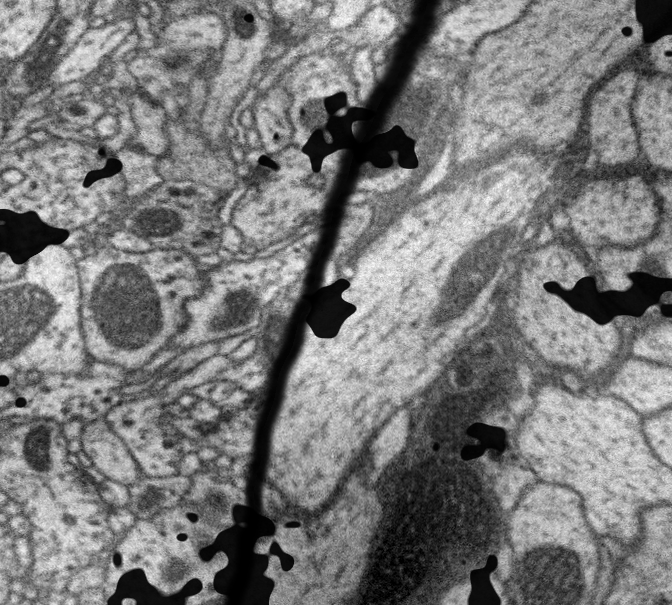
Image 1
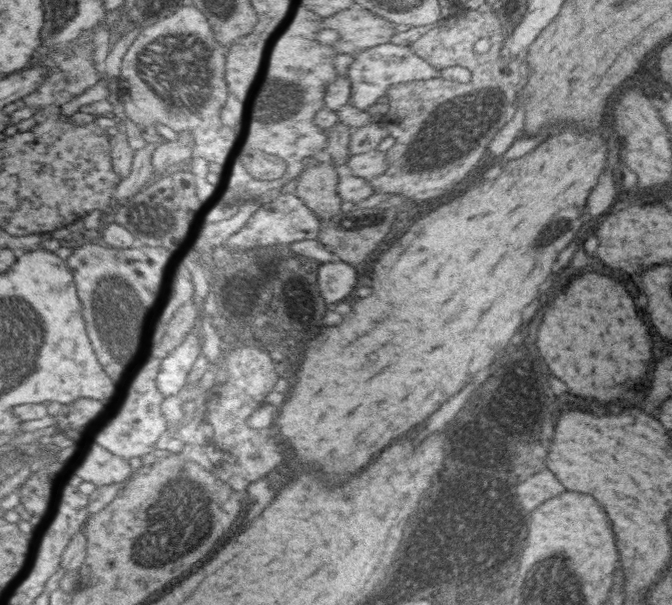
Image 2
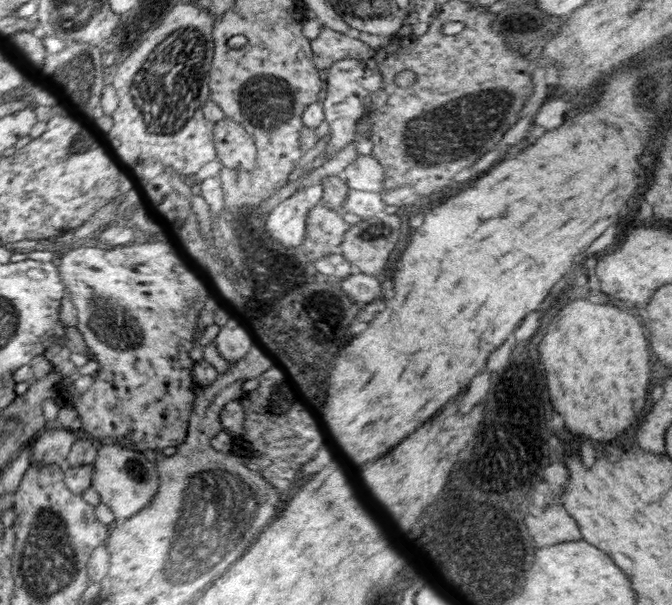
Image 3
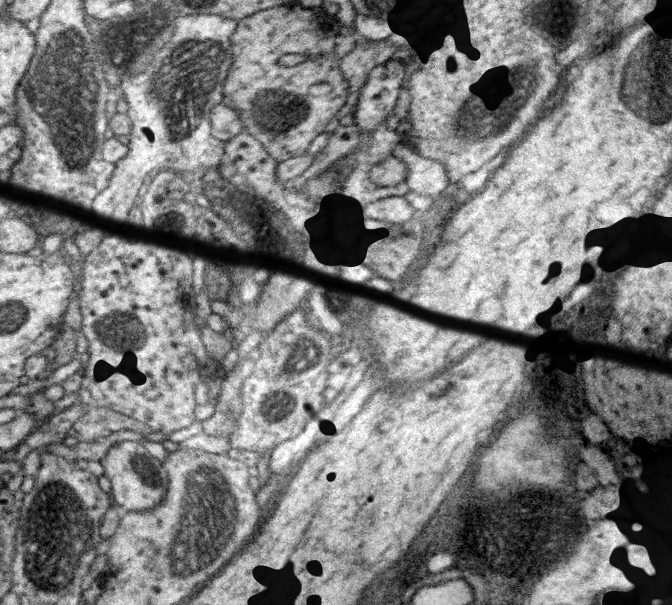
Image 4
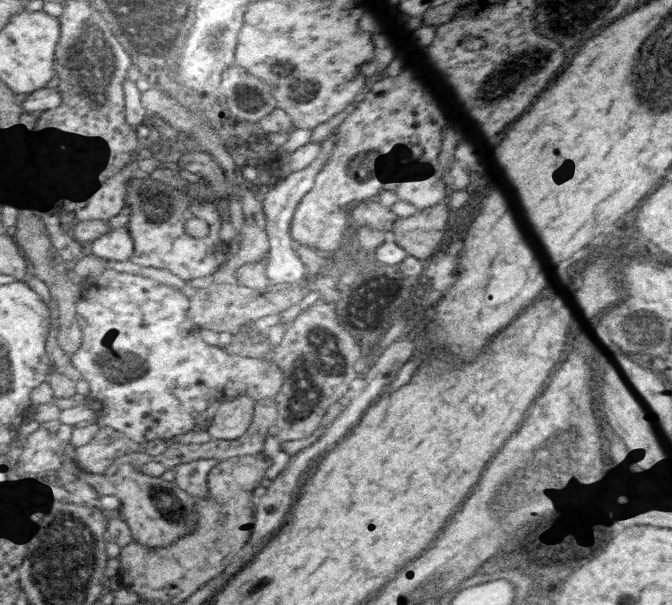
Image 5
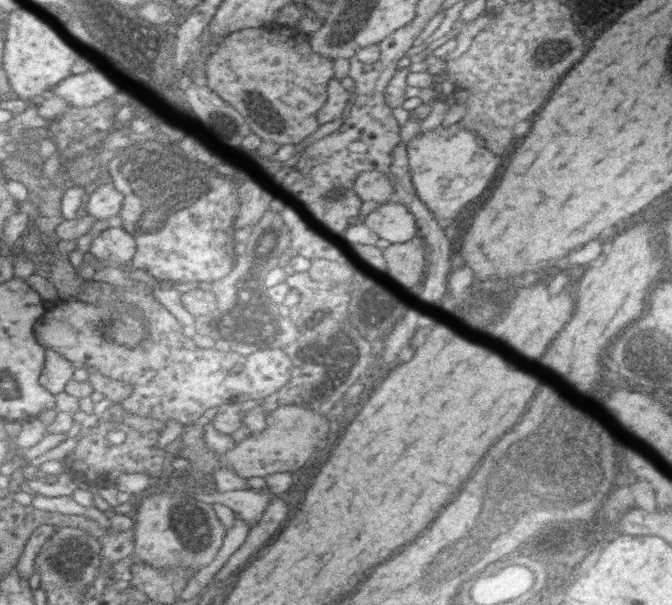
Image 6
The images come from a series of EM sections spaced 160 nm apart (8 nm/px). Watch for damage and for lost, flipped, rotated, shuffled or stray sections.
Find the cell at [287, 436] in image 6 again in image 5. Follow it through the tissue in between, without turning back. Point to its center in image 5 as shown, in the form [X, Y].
[166, 576]

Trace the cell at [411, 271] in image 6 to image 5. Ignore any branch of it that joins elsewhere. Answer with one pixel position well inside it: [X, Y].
[419, 236]

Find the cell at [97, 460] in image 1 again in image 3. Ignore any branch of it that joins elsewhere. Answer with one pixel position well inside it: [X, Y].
[125, 479]

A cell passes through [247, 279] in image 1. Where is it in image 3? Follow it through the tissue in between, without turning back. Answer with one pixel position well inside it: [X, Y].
[286, 226]

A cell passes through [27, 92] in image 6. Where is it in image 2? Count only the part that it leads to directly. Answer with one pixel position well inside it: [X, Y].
[10, 37]

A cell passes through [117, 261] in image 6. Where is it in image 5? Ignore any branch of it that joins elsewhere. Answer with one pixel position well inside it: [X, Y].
[118, 245]

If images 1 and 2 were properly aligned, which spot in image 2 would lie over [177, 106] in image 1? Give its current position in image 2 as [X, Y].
[154, 102]

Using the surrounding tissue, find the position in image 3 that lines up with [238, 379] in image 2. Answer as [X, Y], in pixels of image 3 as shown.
[261, 387]

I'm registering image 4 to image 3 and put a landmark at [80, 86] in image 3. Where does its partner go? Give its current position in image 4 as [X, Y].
[75, 75]

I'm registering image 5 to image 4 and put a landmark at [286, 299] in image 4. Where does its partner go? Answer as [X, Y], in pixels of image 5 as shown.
[304, 316]

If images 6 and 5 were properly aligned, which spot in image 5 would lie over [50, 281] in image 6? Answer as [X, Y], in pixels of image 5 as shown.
[46, 291]

